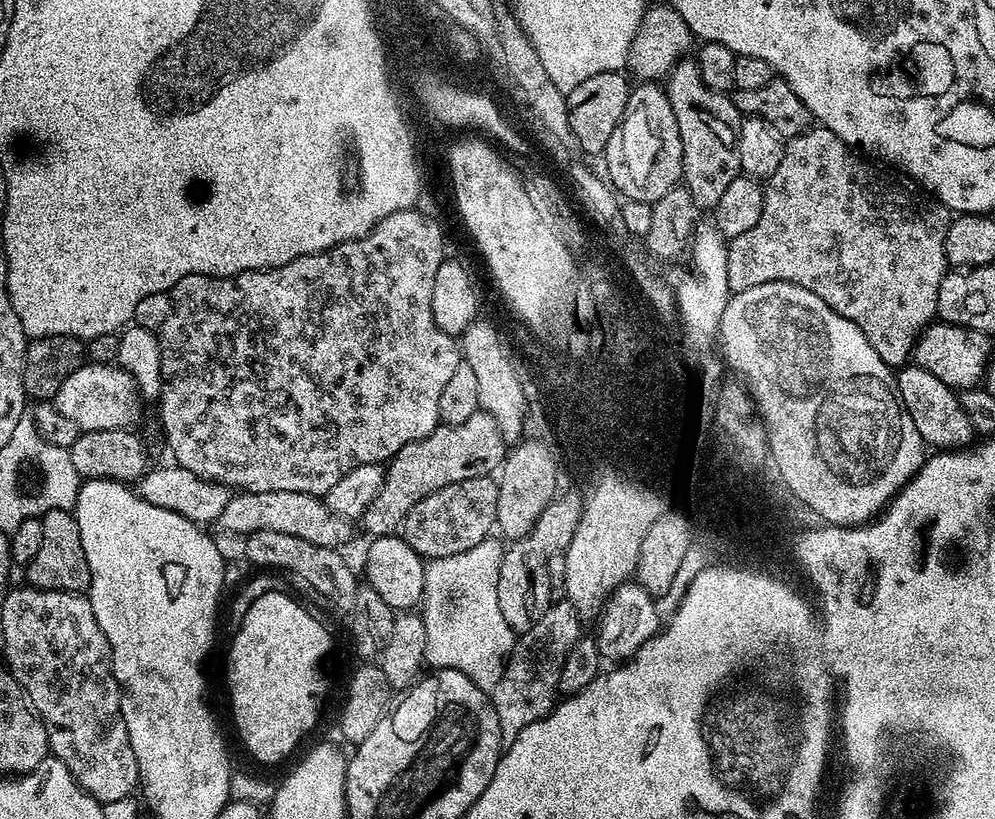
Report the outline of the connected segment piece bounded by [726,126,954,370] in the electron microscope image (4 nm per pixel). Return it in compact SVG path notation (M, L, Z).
M812 126L807 131L789 139L784 146L782 162L778 162L778 170L774 170L772 176L767 177L764 189L764 205L762 206L762 216L746 234L738 234L728 244L728 257L726 258L726 278L728 279L729 293L750 290L754 286L762 286L766 282L781 280L802 286L810 290L810 294L818 294L826 306L830 306L842 318L854 322L858 330L874 346L878 358L893 370L899 370L909 363L913 355L916 341L920 339L921 332L937 319L936 307L938 306L938 286L942 286L944 273L949 271L950 265L946 258L946 230L951 226L953 213L944 205L941 200L929 198L919 191L908 193L900 184L895 184L884 172L879 172L875 168L875 163L869 162L859 151L848 147L838 134L834 134L829 128L823 126Z

